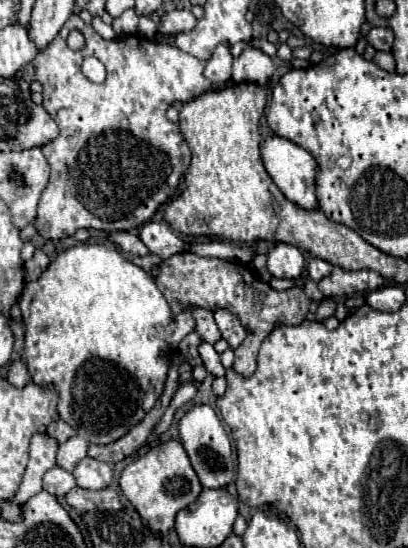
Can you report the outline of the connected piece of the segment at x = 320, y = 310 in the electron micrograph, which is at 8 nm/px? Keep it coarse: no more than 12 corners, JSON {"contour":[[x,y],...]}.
{"contour":[[333,299],[321,301],[315,313],[317,321],[331,317],[335,313]]}

